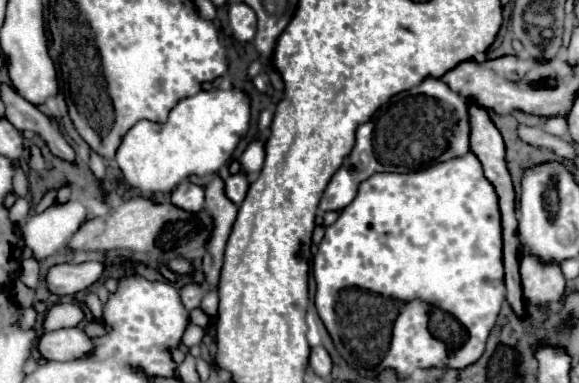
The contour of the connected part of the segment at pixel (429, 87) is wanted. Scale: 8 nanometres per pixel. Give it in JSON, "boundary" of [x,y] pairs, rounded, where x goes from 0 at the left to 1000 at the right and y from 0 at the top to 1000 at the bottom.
{"boundary":[[[736,206],[725,222],[680,248],[639,316],[615,342],[615,379],[601,420],[573,457],[556,520],[556,551],[591,551],[618,504],[618,483],[649,452],[718,452],[760,420],[812,394],[808,269],[781,243],[760,206]]]}

